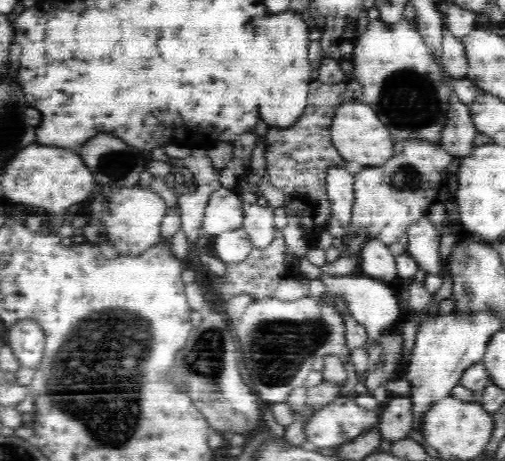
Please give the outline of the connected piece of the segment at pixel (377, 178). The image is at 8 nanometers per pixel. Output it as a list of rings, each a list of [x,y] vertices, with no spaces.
[[[396,141],[393,156],[385,165],[365,167],[354,176],[355,196],[344,238],[353,238],[361,230],[367,235],[365,243],[376,239],[386,244],[395,256],[406,252],[409,225],[426,215],[430,206],[438,201],[442,172],[448,169],[454,159],[440,143]]]

